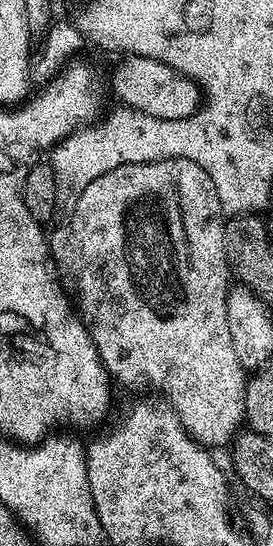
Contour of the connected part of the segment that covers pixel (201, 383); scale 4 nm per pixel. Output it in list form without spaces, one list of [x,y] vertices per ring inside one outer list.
[[[163,158],[157,162],[119,166],[106,172],[106,176],[98,176],[94,184],[86,184],[86,188],[74,204],[74,212],[70,217],[63,219],[60,227],[50,234],[50,249],[52,262],[56,266],[56,276],[65,294],[74,303],[76,313],[84,321],[89,336],[94,340],[94,348],[98,352],[100,362],[108,369],[109,375],[119,385],[121,382],[124,386],[144,386],[149,382],[154,389],[161,390],[165,394],[163,397],[167,405],[179,416],[188,435],[205,448],[227,447],[245,421],[246,371],[234,353],[234,340],[230,340],[230,324],[226,324],[226,296],[230,289],[230,271],[224,247],[225,221],[226,216],[218,204],[218,192],[214,192],[210,176],[206,176],[206,172],[198,168],[198,164],[185,158]]]

